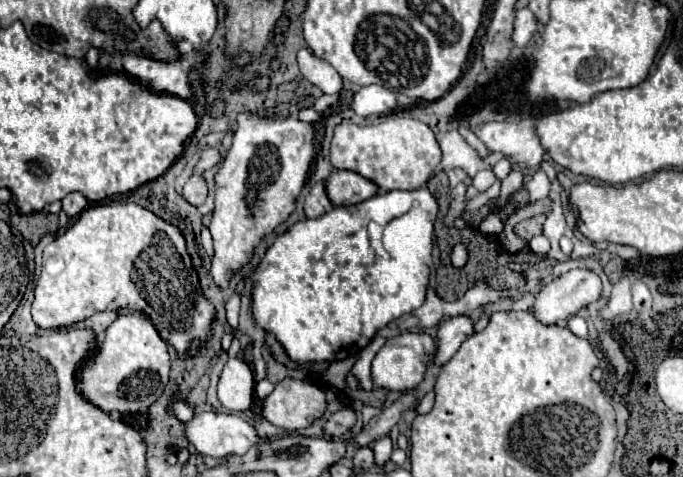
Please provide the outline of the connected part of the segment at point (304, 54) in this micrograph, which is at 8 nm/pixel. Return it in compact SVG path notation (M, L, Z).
M302 48L298 52L298 64L302 76L318 86L324 94L338 94L342 90L340 74L328 62L316 58L308 48Z

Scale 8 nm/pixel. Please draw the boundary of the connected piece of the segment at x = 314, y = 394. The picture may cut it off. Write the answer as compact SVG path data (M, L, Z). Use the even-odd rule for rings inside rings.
M284 378L262 400L260 416L284 430L302 430L318 420L326 410L324 392L296 378Z

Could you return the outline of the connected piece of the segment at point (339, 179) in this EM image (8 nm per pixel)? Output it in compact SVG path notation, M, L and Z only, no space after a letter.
M338 170L326 180L326 192L334 206L352 206L372 198L378 186L356 172Z

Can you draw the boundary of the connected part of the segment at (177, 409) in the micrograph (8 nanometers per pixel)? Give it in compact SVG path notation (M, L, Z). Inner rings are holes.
M174 402L174 404L172 404L172 414L174 414L182 424L192 418L192 410L190 410L190 406L186 406L186 402Z

